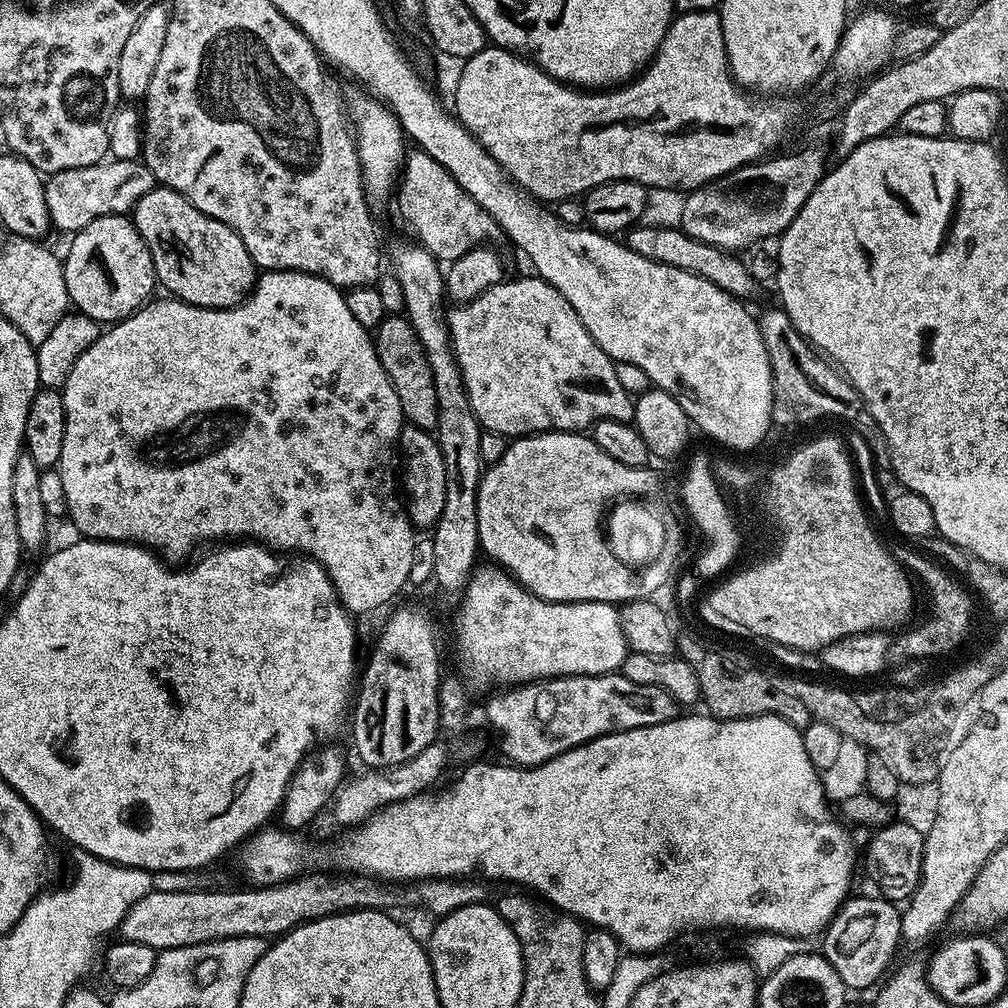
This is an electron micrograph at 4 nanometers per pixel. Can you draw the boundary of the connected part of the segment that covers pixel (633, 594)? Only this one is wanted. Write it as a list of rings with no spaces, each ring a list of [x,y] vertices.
[[[538,432],[530,436],[522,436],[513,439],[508,445],[506,454],[497,464],[491,465],[481,475],[480,489],[478,490],[478,534],[480,535],[480,548],[488,551],[490,555],[497,556],[501,565],[507,566],[517,580],[535,596],[541,596],[544,600],[562,600],[569,604],[574,602],[586,602],[593,600],[596,604],[610,604],[619,606],[626,600],[642,600],[648,598],[648,588],[655,588],[658,593],[665,587],[668,579],[674,576],[671,568],[656,568],[656,572],[644,572],[644,576],[632,576],[632,572],[624,572],[624,563],[611,553],[606,539],[606,532],[602,525],[606,520],[606,513],[610,505],[617,502],[622,492],[634,492],[638,496],[648,496],[659,486],[660,480],[656,477],[655,467],[639,468],[638,466],[622,466],[615,458],[610,458],[598,446],[591,435],[578,432]]]

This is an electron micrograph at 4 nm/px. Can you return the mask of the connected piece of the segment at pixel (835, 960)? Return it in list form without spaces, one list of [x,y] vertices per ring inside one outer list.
[[[872,896],[849,899],[823,933],[822,954],[830,966],[834,966],[838,978],[842,978],[845,989],[875,985],[889,971],[892,955],[902,941],[901,909],[896,909],[897,905],[887,898],[879,899],[875,900]]]

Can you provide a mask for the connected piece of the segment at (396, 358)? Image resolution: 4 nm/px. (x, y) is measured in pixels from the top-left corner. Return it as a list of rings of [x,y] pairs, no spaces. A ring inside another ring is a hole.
[[[389,314],[385,316],[379,328],[375,329],[374,339],[378,362],[382,362],[382,370],[386,370],[386,374],[394,386],[394,394],[398,394],[398,402],[404,411],[405,421],[436,421],[438,418],[438,394],[434,390],[434,374],[430,370],[426,350],[418,338],[414,326],[408,321],[407,315]]]

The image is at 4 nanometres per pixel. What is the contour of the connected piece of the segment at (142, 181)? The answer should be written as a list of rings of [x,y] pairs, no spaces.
[[[139,159],[118,160],[91,164],[88,168],[75,168],[47,177],[44,193],[51,221],[67,234],[75,234],[94,218],[128,214],[140,199],[157,187],[156,175]]]

